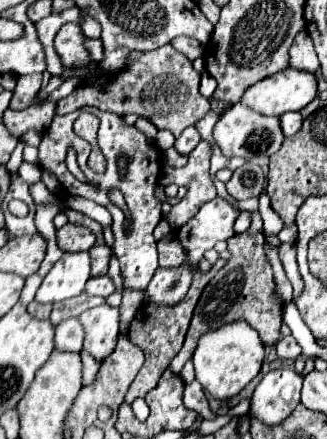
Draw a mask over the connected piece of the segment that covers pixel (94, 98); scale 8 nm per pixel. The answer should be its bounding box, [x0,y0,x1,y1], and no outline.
[56,44,210,138]

